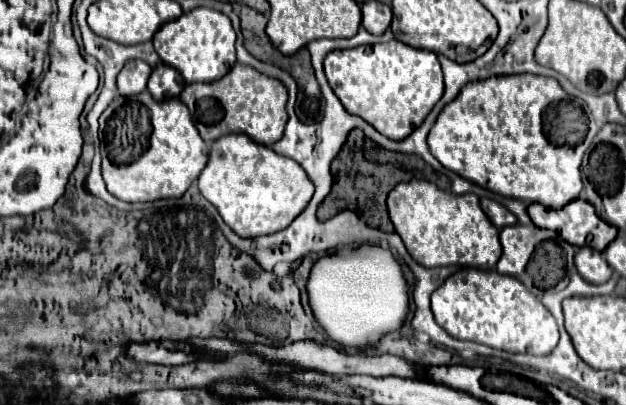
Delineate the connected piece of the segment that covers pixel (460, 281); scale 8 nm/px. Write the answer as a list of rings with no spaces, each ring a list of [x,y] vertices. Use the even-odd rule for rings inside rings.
[[[460,268],[454,272],[438,290],[432,294],[432,312],[434,318],[448,334],[458,340],[472,340],[478,344],[486,344],[490,348],[506,350],[506,352],[520,352],[520,354],[536,354],[544,356],[550,354],[558,344],[558,326],[546,306],[534,296],[522,282],[516,278],[508,278],[498,274],[496,270],[478,270],[478,268]]]

